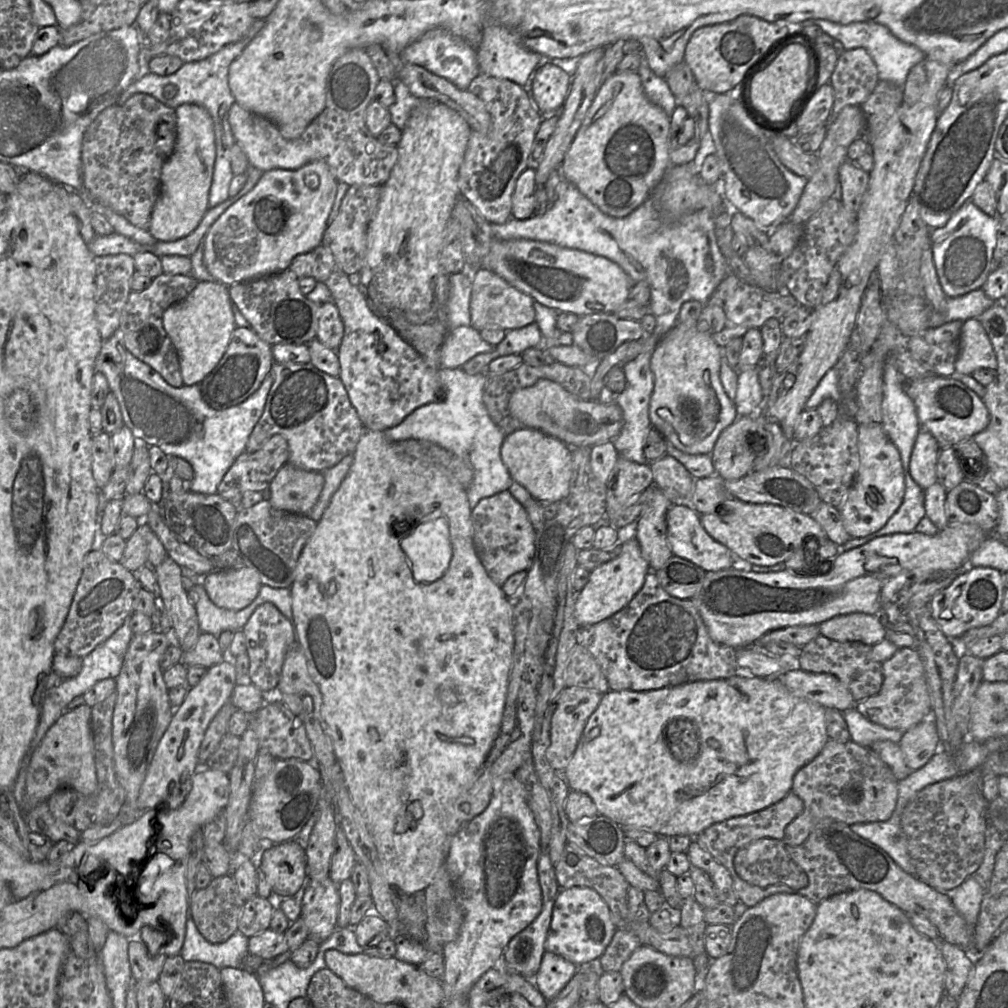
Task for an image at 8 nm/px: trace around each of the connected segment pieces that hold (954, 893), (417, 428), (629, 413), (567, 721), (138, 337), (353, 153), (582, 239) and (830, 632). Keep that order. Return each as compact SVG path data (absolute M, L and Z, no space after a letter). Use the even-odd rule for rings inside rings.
M969 876L961 885L946 894L965 921L971 927L975 927L985 892L986 889L976 881L975 877Z
M441 367L439 378L443 397L415 409L394 426L396 428L388 428L385 436L392 442L407 439L428 441L468 460L474 470L473 480L467 487L469 505L473 509L481 499L508 490L514 481L500 456L506 434L493 422L484 404L484 373L469 374L462 368Z
M647 351L627 363L625 373L626 388L617 395L615 402L623 411L624 424L619 435L613 440L619 456L638 464L649 464L644 455L644 444L652 424L649 418L649 404L654 389L655 377L650 367L653 351Z
M565 687L557 697L556 707L551 717L547 758L550 765L559 773L563 773L570 762L585 725L591 714L598 707L601 693L582 687Z
M162 273L153 278L143 291L131 291L121 315L120 329L125 347L139 360L157 371L173 387L184 385L177 351L166 333L162 316L165 310L183 301L197 286L198 280L191 275Z
M365 49L349 50L335 61L328 74L324 110L299 138L285 139L273 121L244 109L236 102L230 108L229 124L250 166L261 171L298 169L312 161L323 160L340 182L350 186L383 185L397 162L398 148L394 144L382 144L366 126L366 109L374 100L379 81L378 72Z
M563 177L558 185L558 197L546 212L534 214L528 219L511 217L503 224L491 223L491 231L499 240L536 240L603 256L617 263L633 283L646 281L651 290L650 312L656 319L656 327L649 336L658 338L658 342L675 325L680 309L686 301L697 300L705 304L721 281L731 273L728 261L720 251L714 222L707 209L700 209L677 220L667 221L661 216L657 203L650 197L628 216L615 218L601 212L574 184ZM707 257L711 257L714 262L711 272L705 268Z
M854 612L819 624L820 634L839 642L859 641L874 645L887 638L887 628L876 615Z

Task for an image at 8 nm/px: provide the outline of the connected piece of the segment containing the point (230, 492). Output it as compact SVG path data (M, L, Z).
M279 434L273 435L259 450L252 453L244 451L237 457L218 485L217 493L222 498L239 507L246 492L266 493L271 481L280 468L288 461L288 458L289 448L286 439Z

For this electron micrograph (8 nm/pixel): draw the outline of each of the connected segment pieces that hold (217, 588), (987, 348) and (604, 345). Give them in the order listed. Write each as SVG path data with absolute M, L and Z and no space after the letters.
M245 566L214 570L201 583L216 606L234 611L250 605L263 585L258 573Z
M970 318L965 320L961 327L955 371L957 374L971 375L981 368L995 371L997 358L981 322L976 318Z
M594 313L579 317L572 335L573 344L602 359L623 343L642 339L645 331L638 320L621 319L615 313Z

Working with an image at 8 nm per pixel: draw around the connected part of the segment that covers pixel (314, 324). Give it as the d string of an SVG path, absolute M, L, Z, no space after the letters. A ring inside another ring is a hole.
M286 269L228 286L233 305L248 321L250 328L270 345L307 344L316 338L322 303L309 300L301 292L298 280L293 271Z

